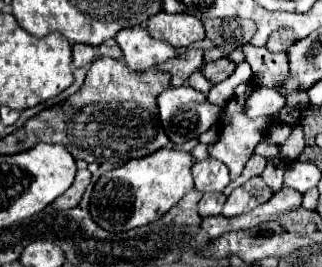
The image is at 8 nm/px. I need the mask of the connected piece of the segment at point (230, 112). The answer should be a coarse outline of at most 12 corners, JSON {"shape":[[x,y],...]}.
{"shape":[[244,96],[220,118],[208,156],[224,162],[236,180],[270,120],[248,118]]}

